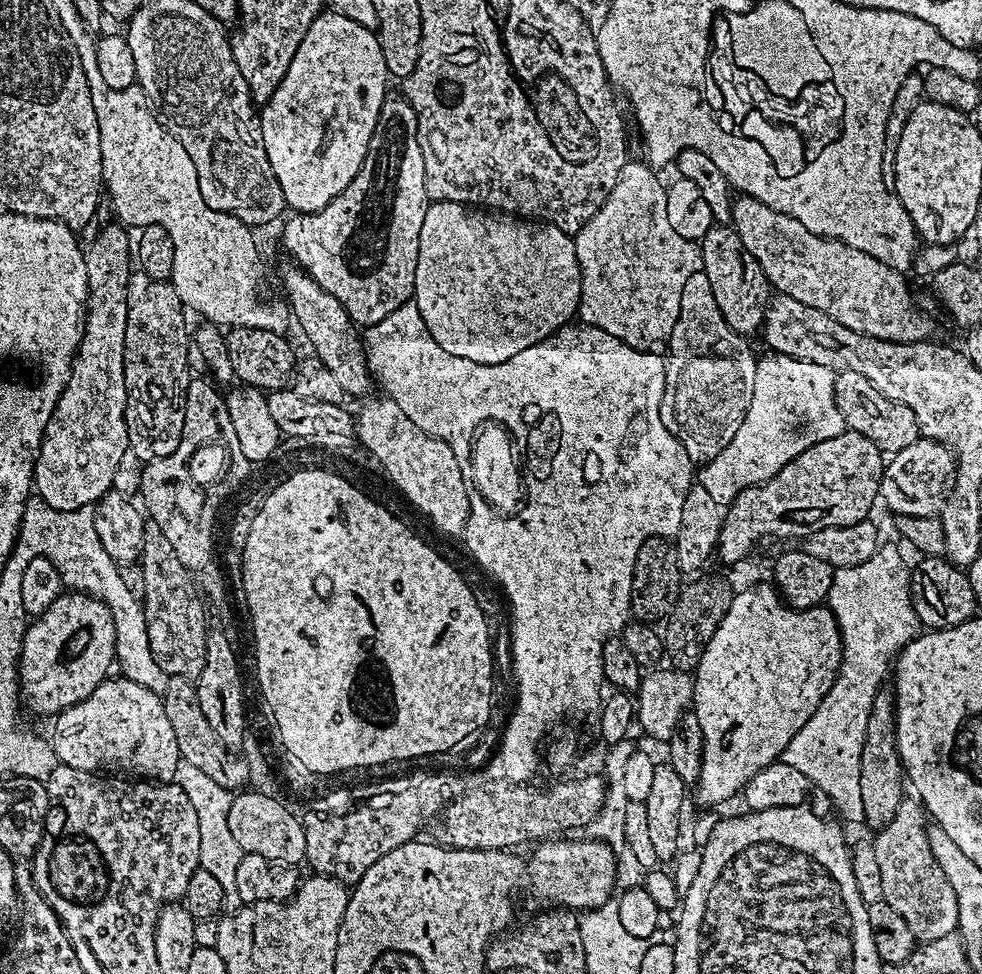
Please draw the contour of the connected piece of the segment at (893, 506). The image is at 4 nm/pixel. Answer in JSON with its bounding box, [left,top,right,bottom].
[879,440,956,516]

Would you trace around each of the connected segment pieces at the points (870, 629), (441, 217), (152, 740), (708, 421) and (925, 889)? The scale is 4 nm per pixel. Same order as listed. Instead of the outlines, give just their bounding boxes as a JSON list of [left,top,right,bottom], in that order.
[[782,546,922,829],[412,200,580,364],[50,678,182,782],[661,271,758,462],[871,798,958,943]]

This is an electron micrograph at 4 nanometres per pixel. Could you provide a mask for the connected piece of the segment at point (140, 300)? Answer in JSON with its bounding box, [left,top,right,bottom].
[124,270,190,462]

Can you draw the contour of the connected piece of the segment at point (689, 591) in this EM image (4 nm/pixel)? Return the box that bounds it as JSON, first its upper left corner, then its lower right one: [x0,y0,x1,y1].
[662,576,734,674]

